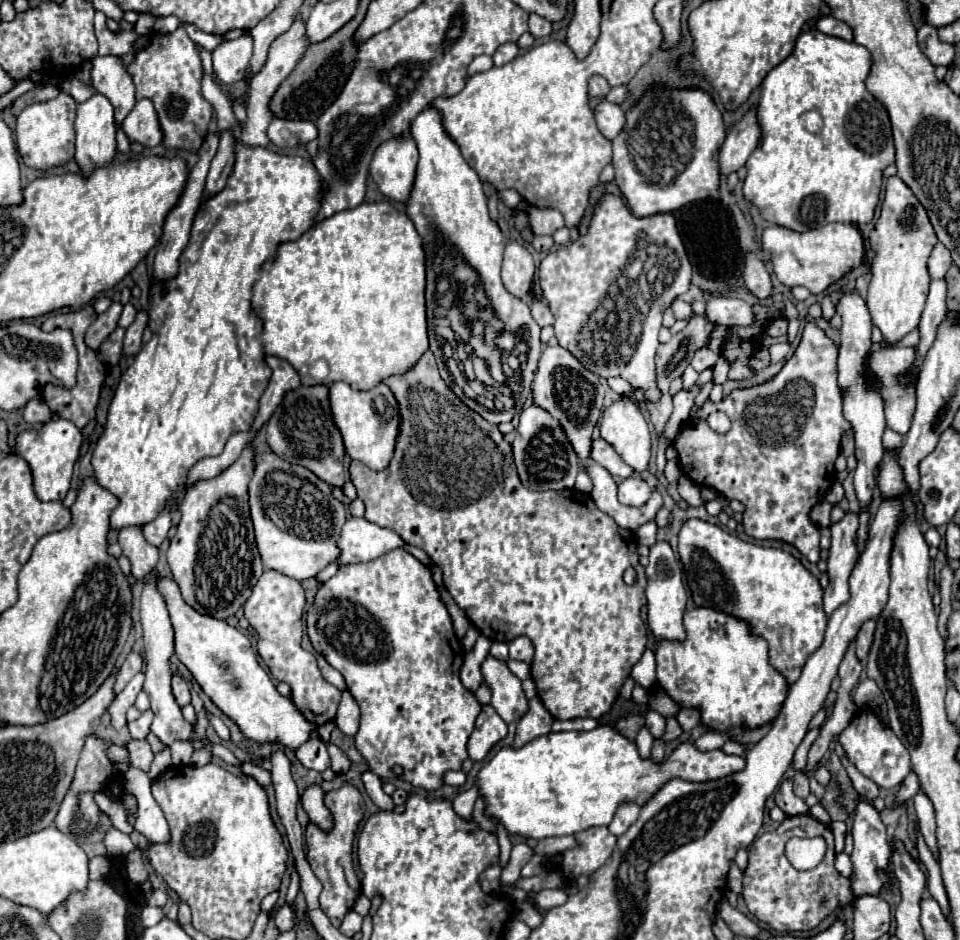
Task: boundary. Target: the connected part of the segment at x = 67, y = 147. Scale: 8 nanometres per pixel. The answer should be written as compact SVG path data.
M60 92L54 100L26 106L18 114L16 124L16 146L24 164L30 168L48 170L68 162L74 156L74 118L76 102L64 92Z

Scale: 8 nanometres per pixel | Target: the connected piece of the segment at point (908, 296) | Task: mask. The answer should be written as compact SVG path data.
M898 176L888 178L882 214L868 236L868 244L874 250L874 260L870 266L872 280L868 286L866 302L874 326L882 332L882 348L898 344L908 332L918 328L930 284L926 262L936 242L938 238L934 234L924 206Z

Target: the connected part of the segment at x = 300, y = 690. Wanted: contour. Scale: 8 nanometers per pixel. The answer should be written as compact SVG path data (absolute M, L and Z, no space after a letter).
M264 570L258 584L252 588L252 596L244 604L244 616L250 626L258 632L256 650L260 658L266 662L268 672L278 680L286 682L292 688L292 702L298 712L312 724L320 726L336 716L336 708L340 702L340 690L328 684L318 666L314 654L300 648L302 640L302 616L304 616L304 590L298 580L288 578L274 570Z

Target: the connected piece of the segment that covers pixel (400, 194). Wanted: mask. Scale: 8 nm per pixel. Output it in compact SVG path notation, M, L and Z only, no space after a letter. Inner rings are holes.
M392 136L382 142L370 162L370 176L380 192L392 200L406 202L414 184L418 148L410 136Z

